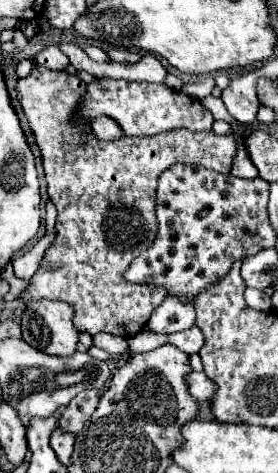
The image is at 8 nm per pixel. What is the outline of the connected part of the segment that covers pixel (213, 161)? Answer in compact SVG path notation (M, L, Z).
M34 64L32 72L26 78L20 78L16 84L18 102L22 106L24 116L34 132L36 144L42 152L42 166L48 182L48 196L58 208L56 218L56 240L46 250L42 266L32 276L28 288L20 294L22 300L34 298L54 298L64 300L76 306L74 326L80 332L98 334L108 332L122 338L132 338L142 332L150 314L164 302L168 290L164 286L154 284L132 284L124 278L124 272L130 268L134 258L140 252L148 250L158 236L158 220L156 220L156 184L164 170L174 164L196 164L208 170L216 170L220 174L230 174L232 162L236 158L238 146L232 134L218 136L214 132L206 134L190 134L188 130L174 130L166 134L156 134L154 138L126 138L122 136L118 142L100 142L92 136L90 130L78 130L72 124L74 110L78 98L82 96L84 82L80 82L74 74L48 70L40 64Z

